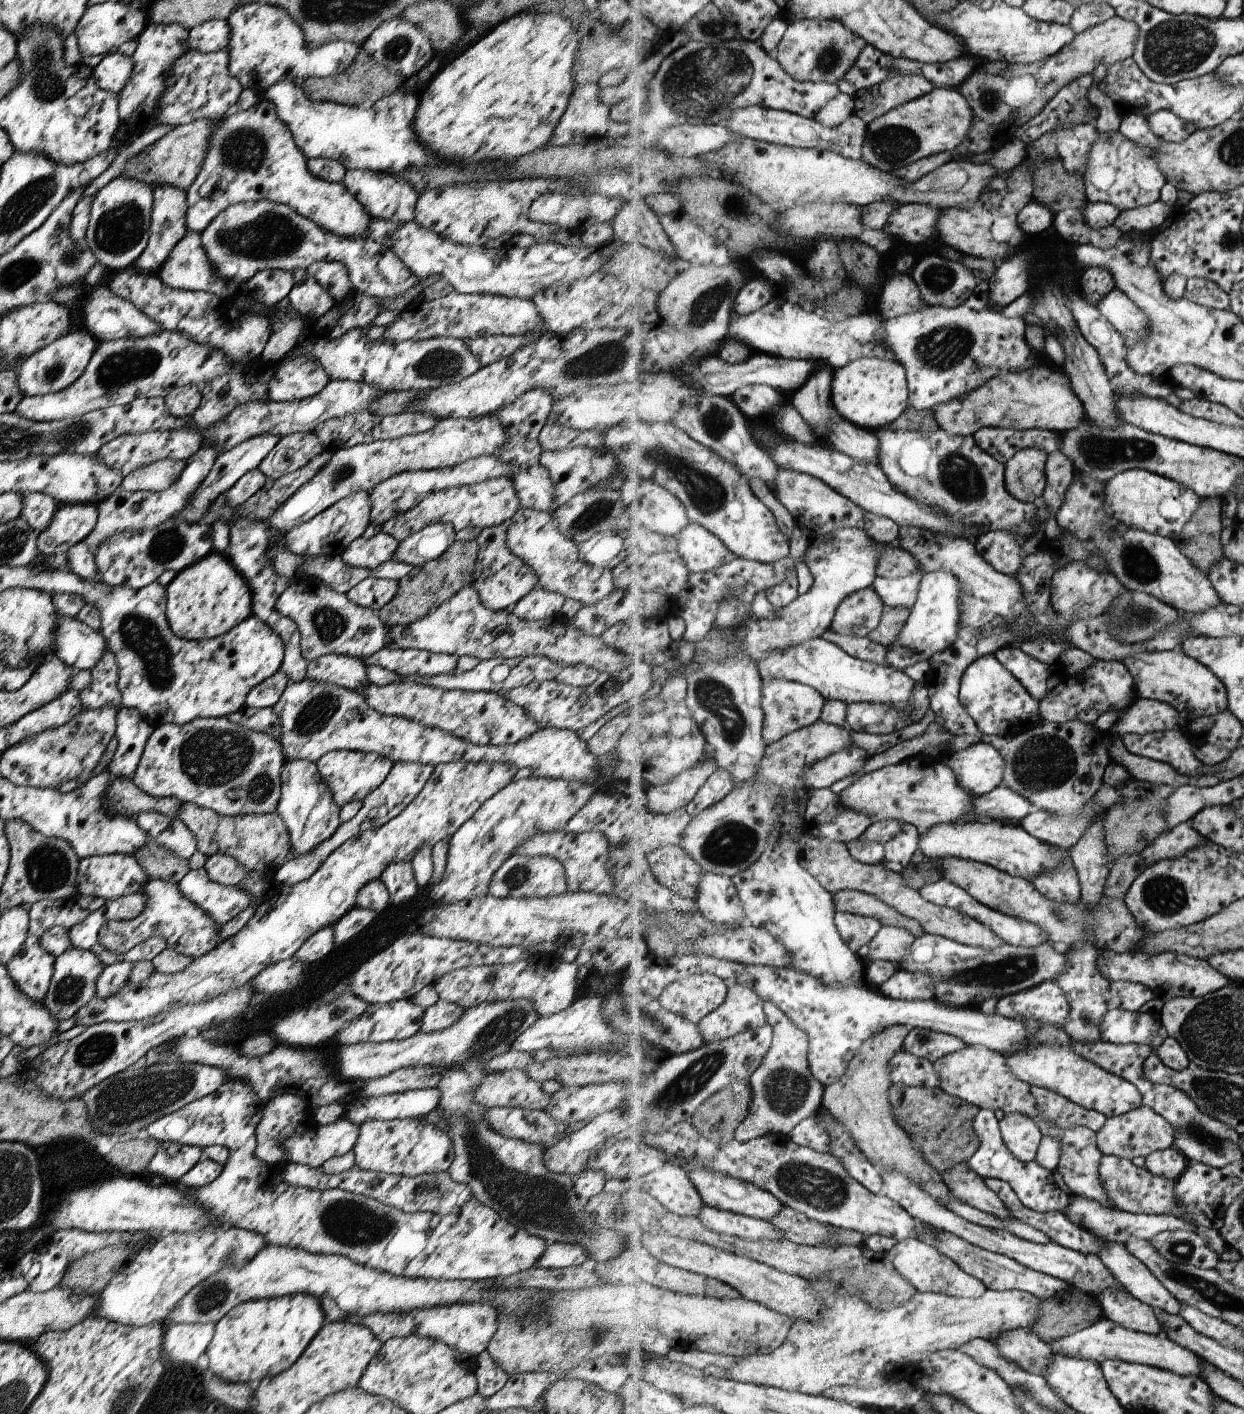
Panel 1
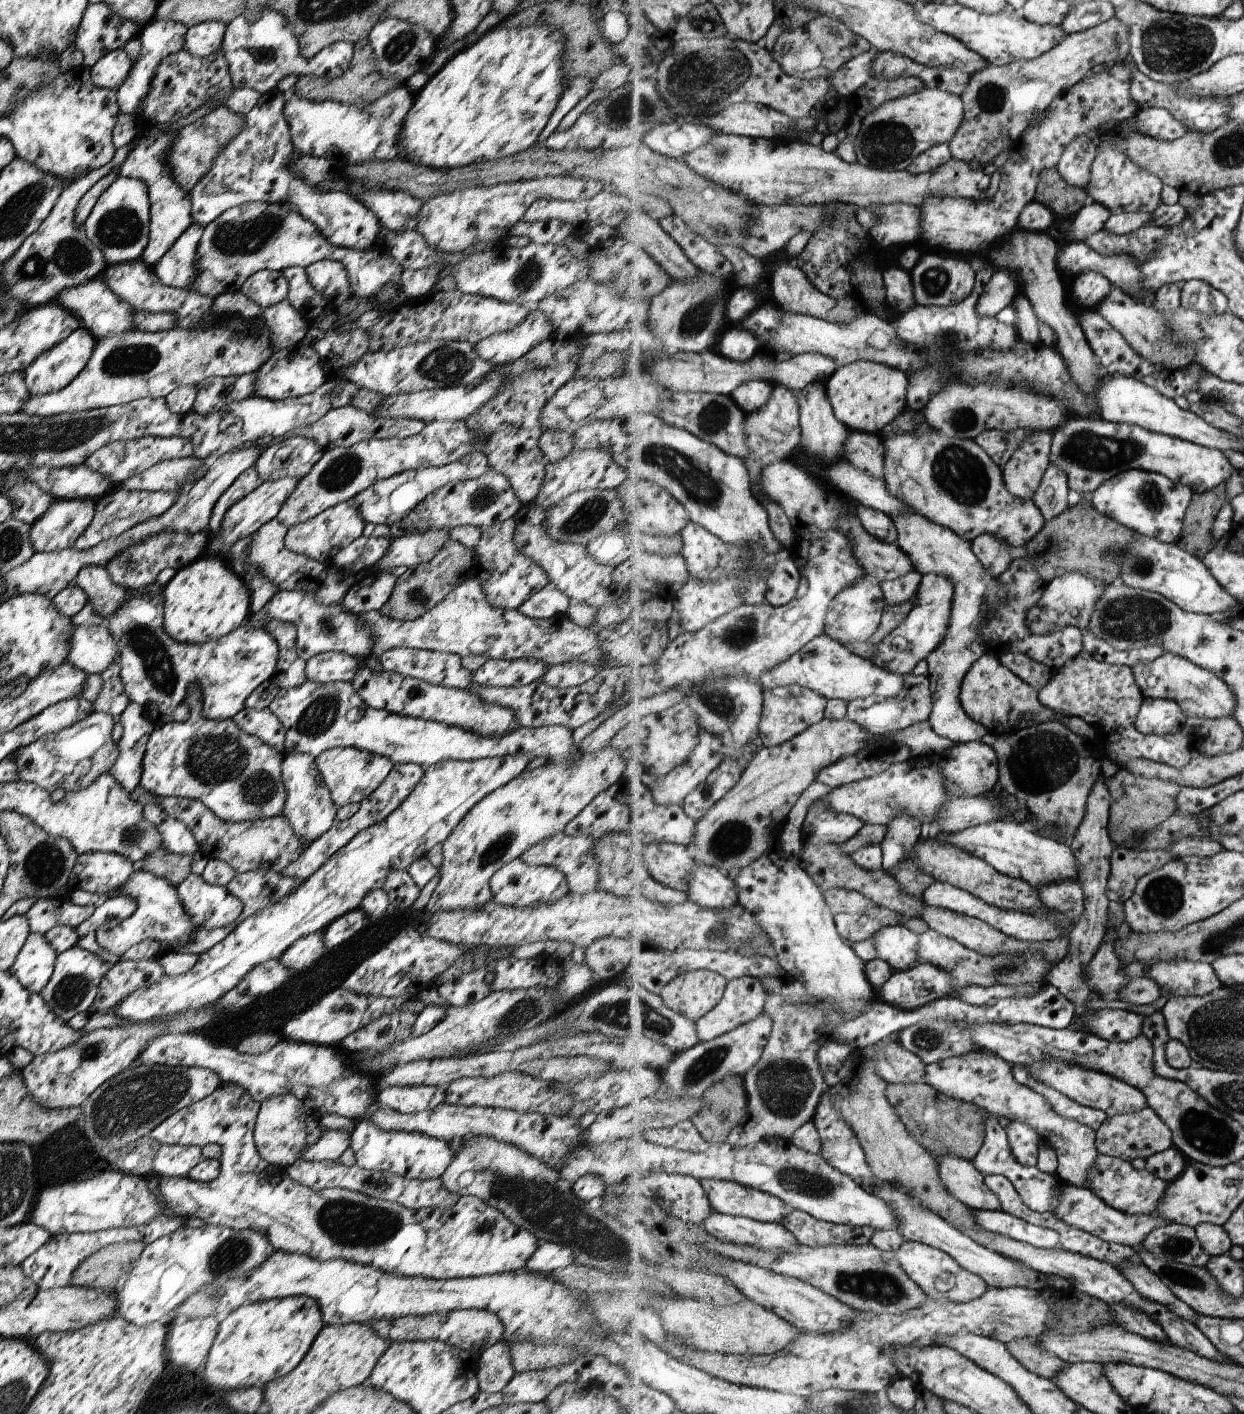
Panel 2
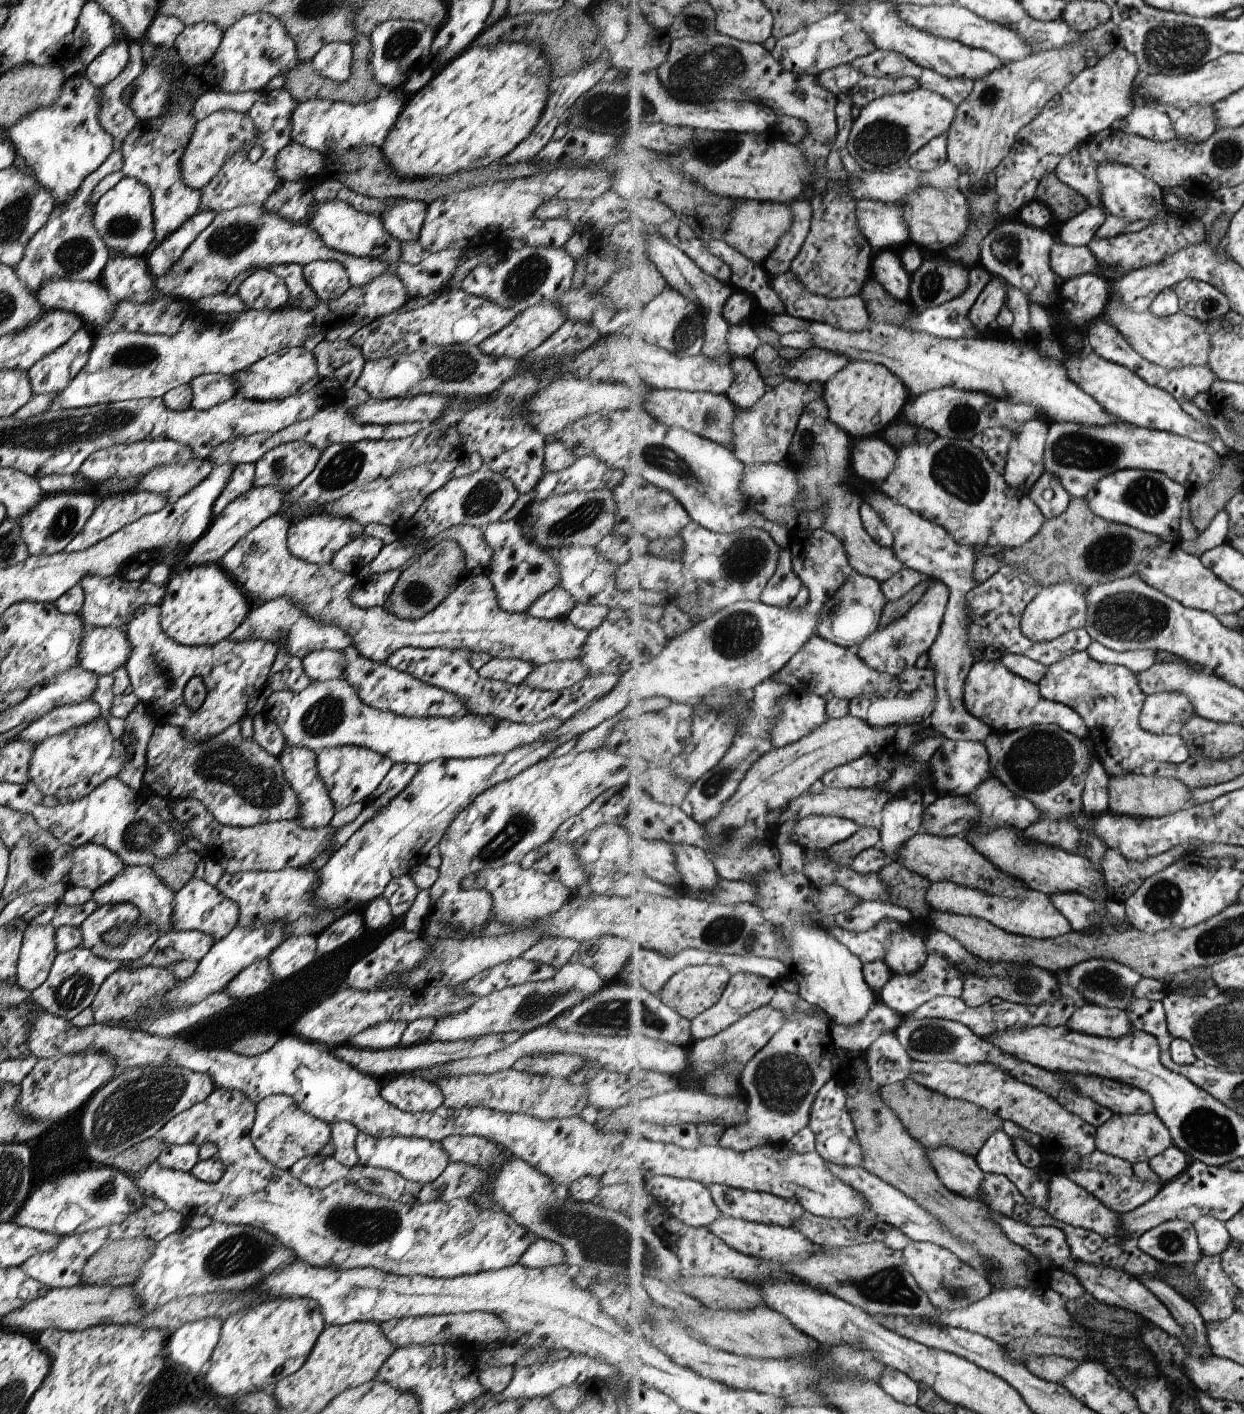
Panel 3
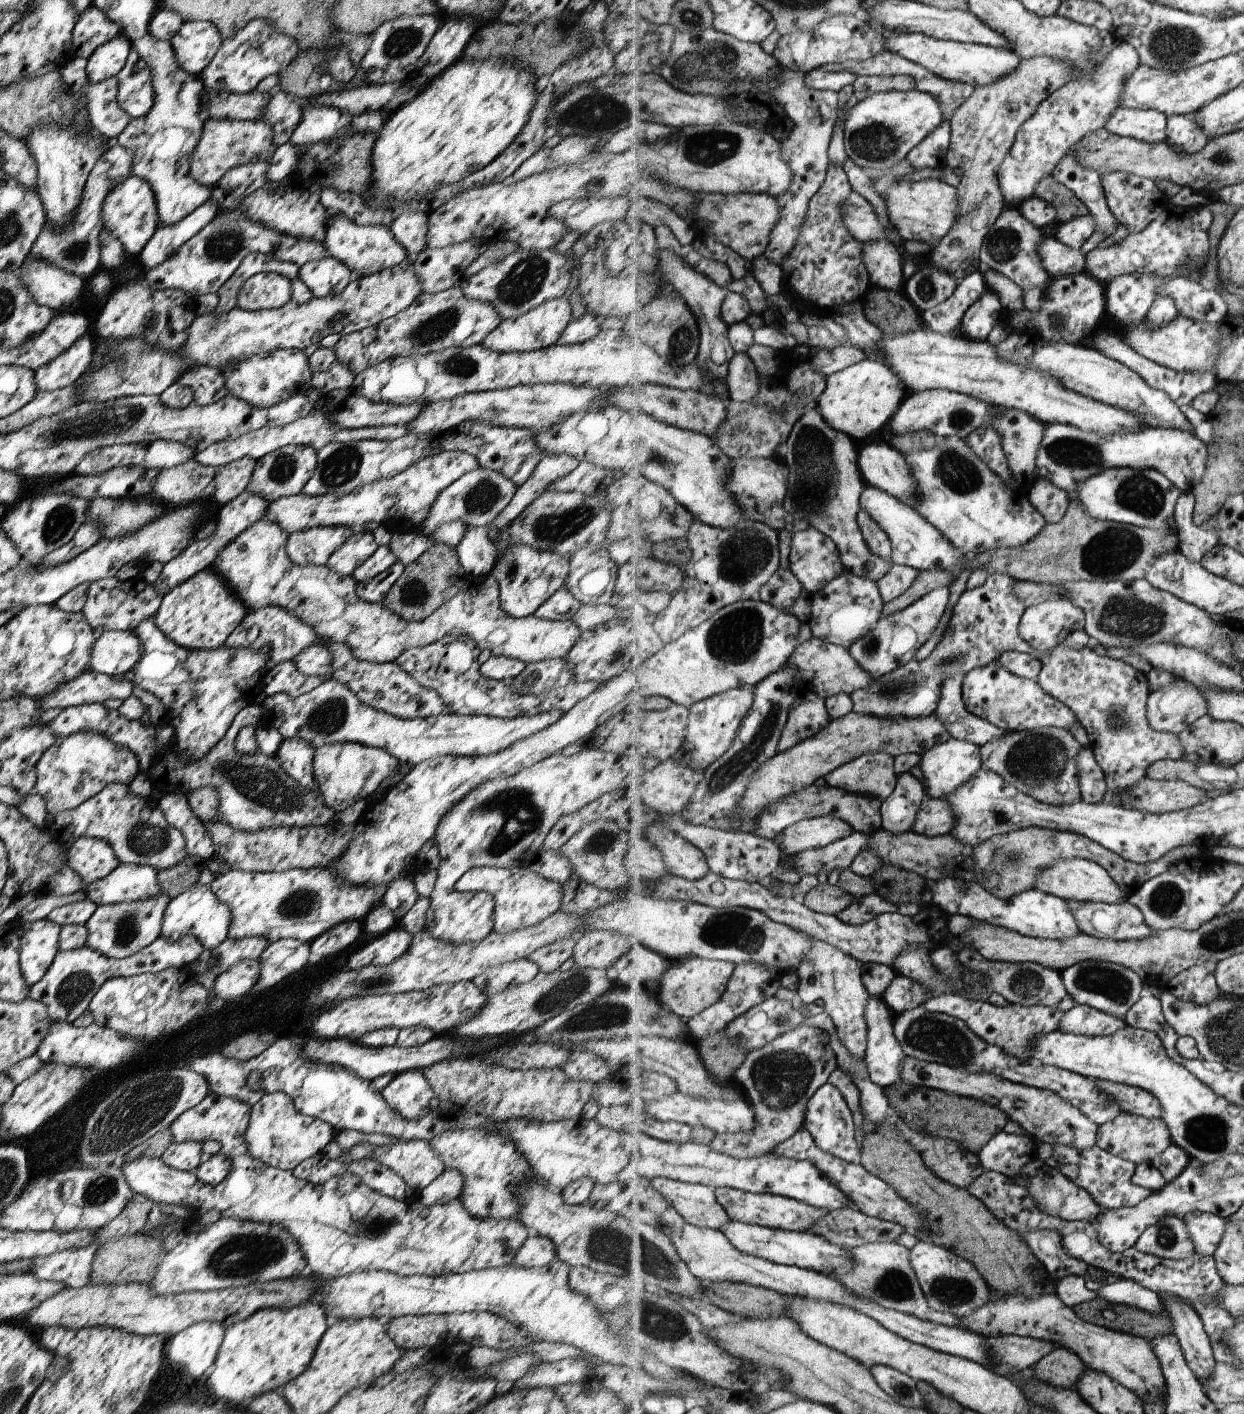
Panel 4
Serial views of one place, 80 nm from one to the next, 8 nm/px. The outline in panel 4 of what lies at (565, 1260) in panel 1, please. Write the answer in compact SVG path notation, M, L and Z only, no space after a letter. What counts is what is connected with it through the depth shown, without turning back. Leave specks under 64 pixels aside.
M531 1234L525 1237L513 1255L511 1264L523 1268L540 1267L549 1264L557 1256L548 1238Z

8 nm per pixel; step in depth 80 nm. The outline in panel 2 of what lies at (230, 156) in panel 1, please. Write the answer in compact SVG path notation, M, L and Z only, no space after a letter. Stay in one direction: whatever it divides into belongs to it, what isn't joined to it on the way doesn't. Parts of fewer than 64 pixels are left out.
M276 88L260 94L255 105L244 115L244 127L237 136L222 148L219 156L212 162L212 167L207 174L190 190L190 215L191 223L201 224L204 228L219 214L229 207L236 207L246 202L285 203L289 208L298 212L305 220L312 222L323 238L329 244L336 247L356 251L379 247L380 224L374 212L363 206L351 195L339 191L318 192L315 187L310 187L302 182L296 173L290 170L288 164L290 158L295 156L290 139L289 127L283 116L283 107L286 103L287 94Z

